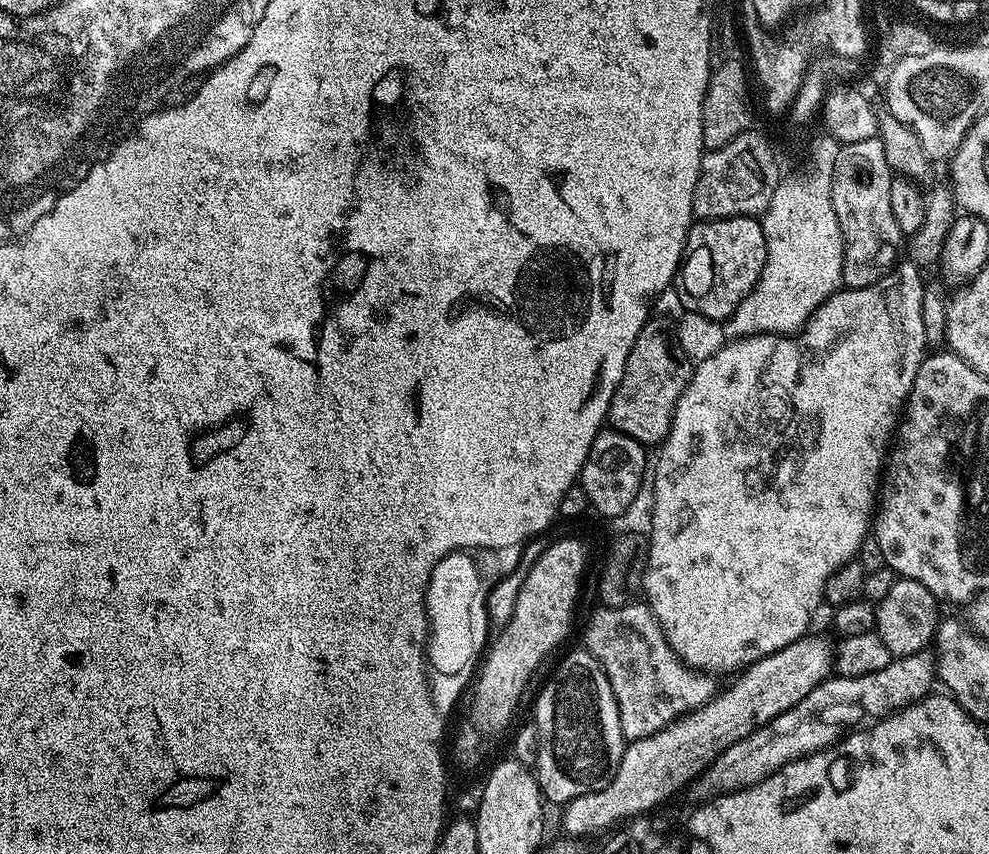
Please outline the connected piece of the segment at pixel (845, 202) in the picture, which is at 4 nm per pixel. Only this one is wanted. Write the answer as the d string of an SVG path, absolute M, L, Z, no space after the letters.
M879 135L866 138L862 142L841 144L838 158L834 162L834 178L832 179L832 201L834 202L834 218L838 218L838 226L844 239L844 259L856 268L872 260L887 244L901 239L898 222L894 222L894 214L890 211L890 182L894 179L892 167L886 162L886 152L882 150Z

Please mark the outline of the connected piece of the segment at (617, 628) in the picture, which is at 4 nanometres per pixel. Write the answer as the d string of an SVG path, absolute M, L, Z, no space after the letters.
M633 602L621 608L597 607L597 612L588 620L584 628L583 647L600 663L602 670L608 675L610 690L614 690L614 698L618 702L618 718L622 726L625 741L641 740L658 730L662 730L673 720L679 720L685 712L701 708L711 700L717 691L711 675L695 668L688 667L680 655L666 642L664 631L660 628L652 609L644 602Z

